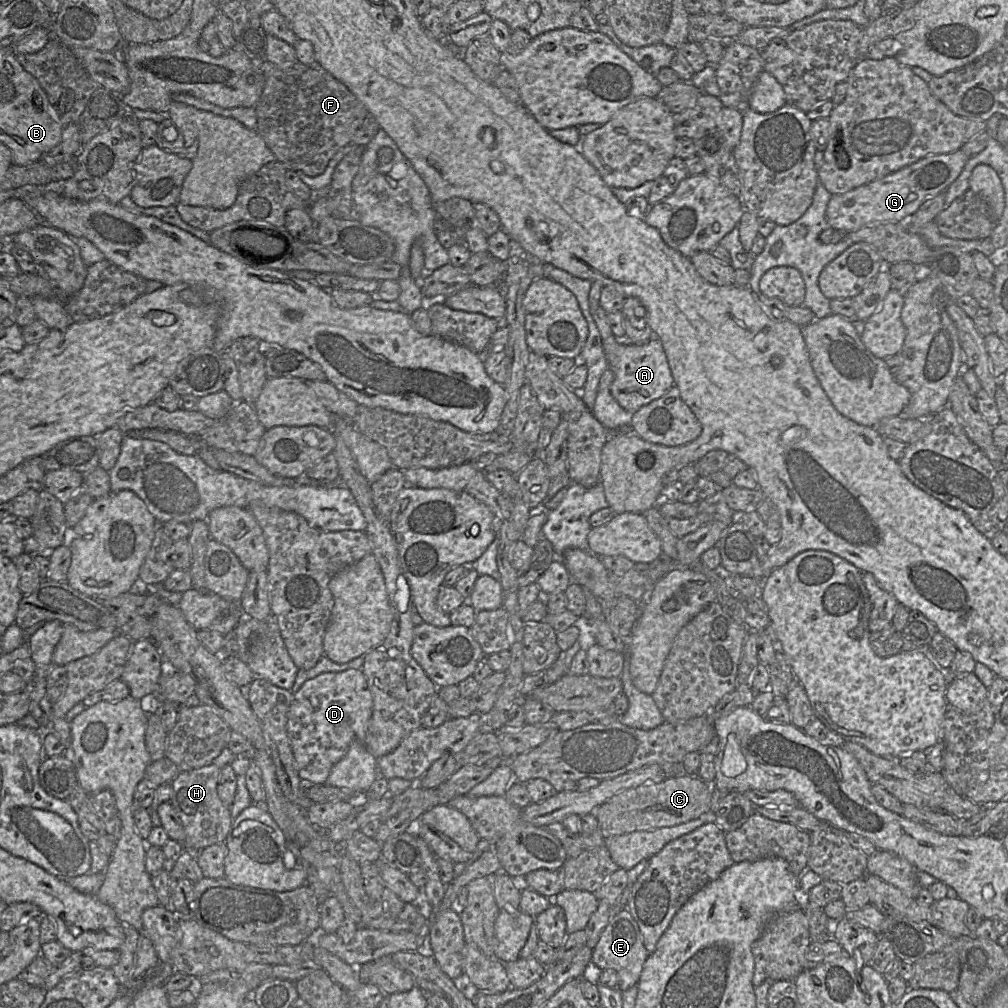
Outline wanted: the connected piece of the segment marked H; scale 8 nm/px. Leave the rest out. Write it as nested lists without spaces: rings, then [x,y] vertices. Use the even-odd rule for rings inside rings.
[[[210,764],[201,768],[180,772],[171,782],[170,802],[177,812],[185,832],[183,848],[186,851],[201,849],[225,842],[231,829],[230,808],[222,802],[217,793],[220,768]]]

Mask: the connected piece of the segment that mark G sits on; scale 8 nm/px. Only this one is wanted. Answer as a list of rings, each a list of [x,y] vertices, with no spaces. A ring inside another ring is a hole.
[[[962,150],[924,157],[894,173],[843,194],[832,195],[826,210],[831,228],[850,233],[882,223],[905,223],[928,199],[945,192],[958,178],[969,156]]]

